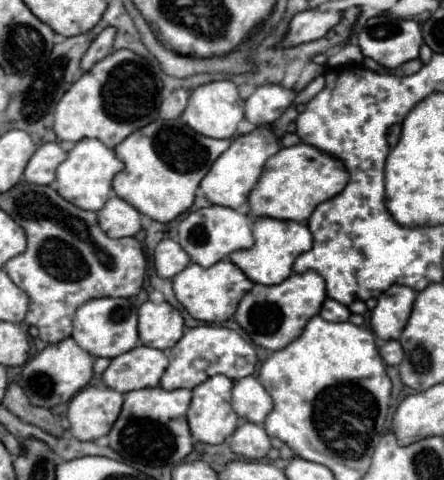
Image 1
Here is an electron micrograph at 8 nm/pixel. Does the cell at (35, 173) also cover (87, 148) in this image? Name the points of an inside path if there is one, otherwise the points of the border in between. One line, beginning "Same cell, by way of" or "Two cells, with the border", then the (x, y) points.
Two cells, with the border (48, 143), (58, 143), (68, 153), (68, 157), (64, 157), (64, 162), (58, 165), (56, 177)

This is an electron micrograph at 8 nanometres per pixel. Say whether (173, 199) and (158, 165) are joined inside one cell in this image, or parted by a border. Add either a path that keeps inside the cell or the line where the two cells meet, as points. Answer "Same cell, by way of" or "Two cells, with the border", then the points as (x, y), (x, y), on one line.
Same cell, by way of (177, 194)

